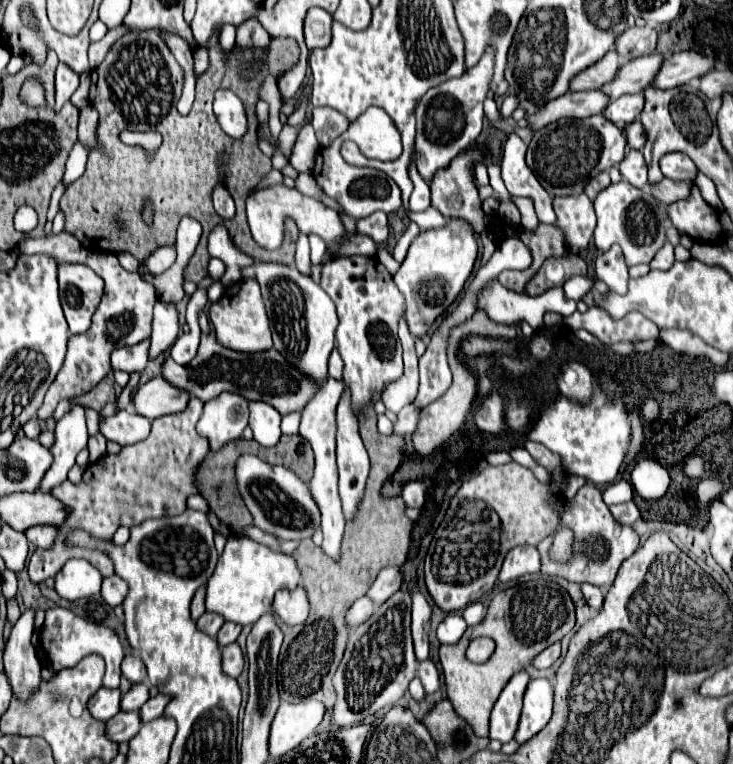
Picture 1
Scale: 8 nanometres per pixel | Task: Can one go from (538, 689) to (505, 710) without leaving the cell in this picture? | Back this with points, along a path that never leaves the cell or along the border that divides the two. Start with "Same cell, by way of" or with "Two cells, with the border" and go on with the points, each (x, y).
Two cells, with the border (515, 739), (516, 729), (518, 728), (520, 717), (522, 716), (523, 711), (524, 693), (527, 691), (527, 686), (529, 685), (529, 682), (532, 679)

